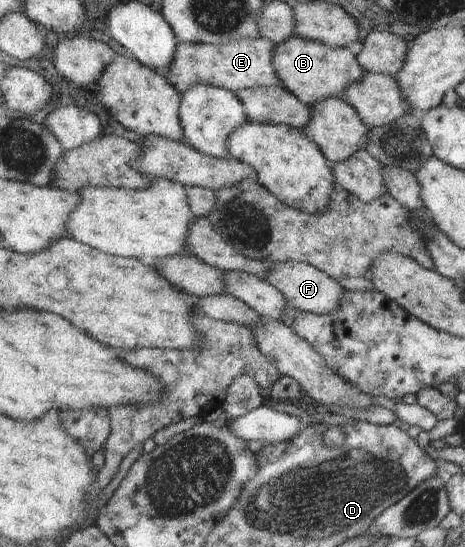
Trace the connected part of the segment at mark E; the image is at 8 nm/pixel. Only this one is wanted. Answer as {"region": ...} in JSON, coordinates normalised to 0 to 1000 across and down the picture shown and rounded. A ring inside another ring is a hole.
{"region":[[[563,64],[480,84],[385,75],[378,112],[368,115],[355,137],[389,172],[422,154],[465,157],[501,168],[529,161],[609,159],[589,119],[594,84],[585,73]]]}

